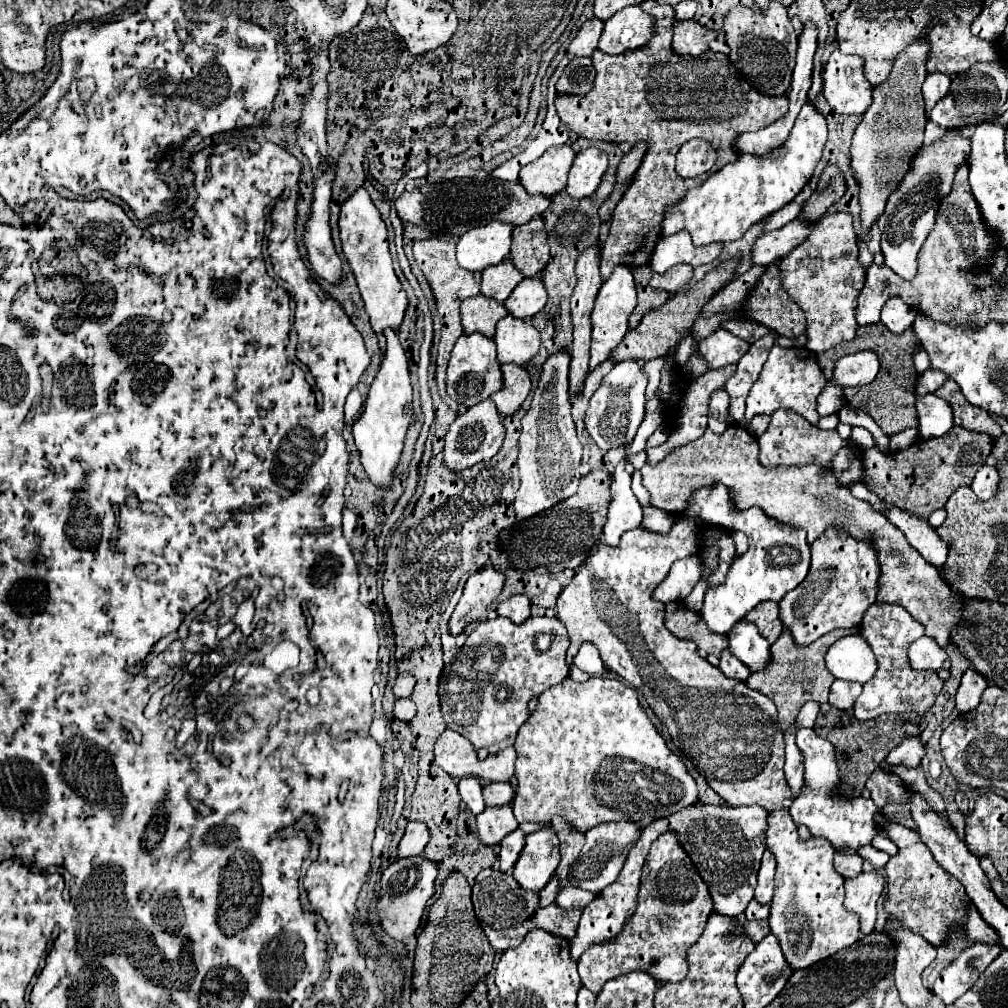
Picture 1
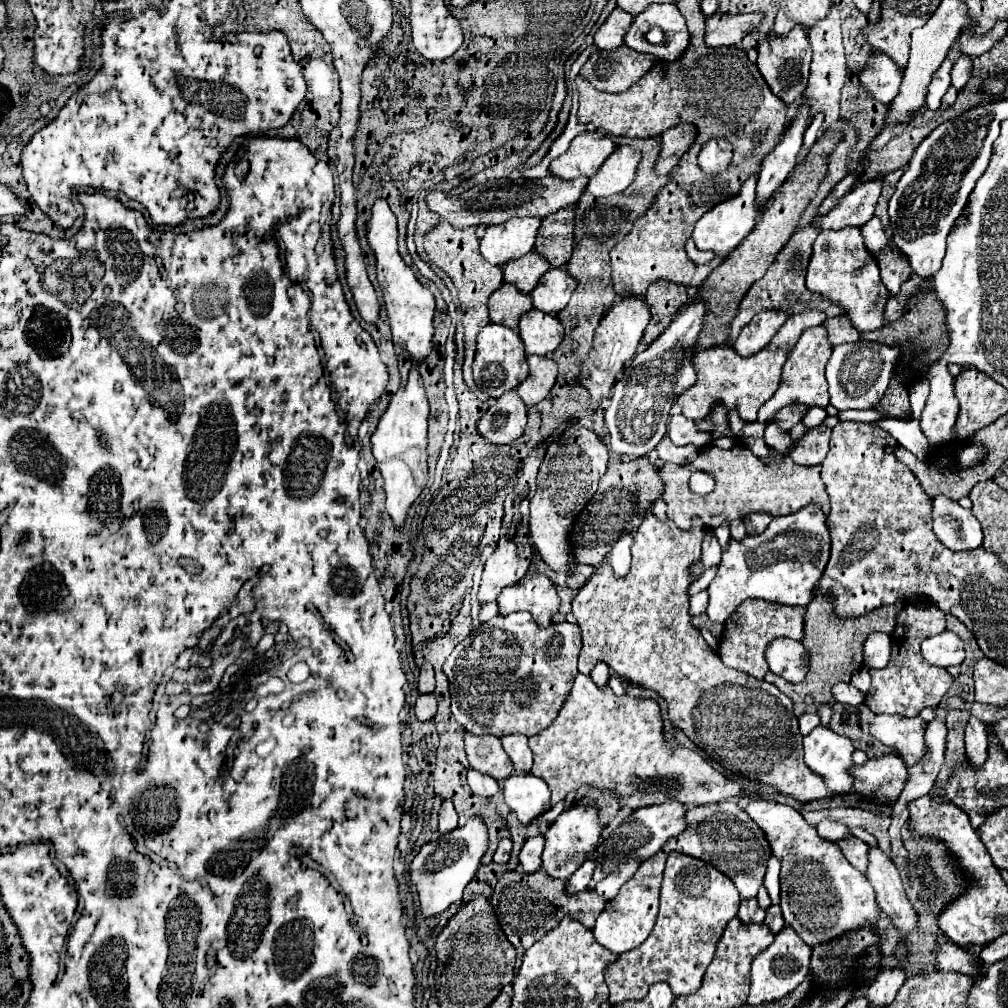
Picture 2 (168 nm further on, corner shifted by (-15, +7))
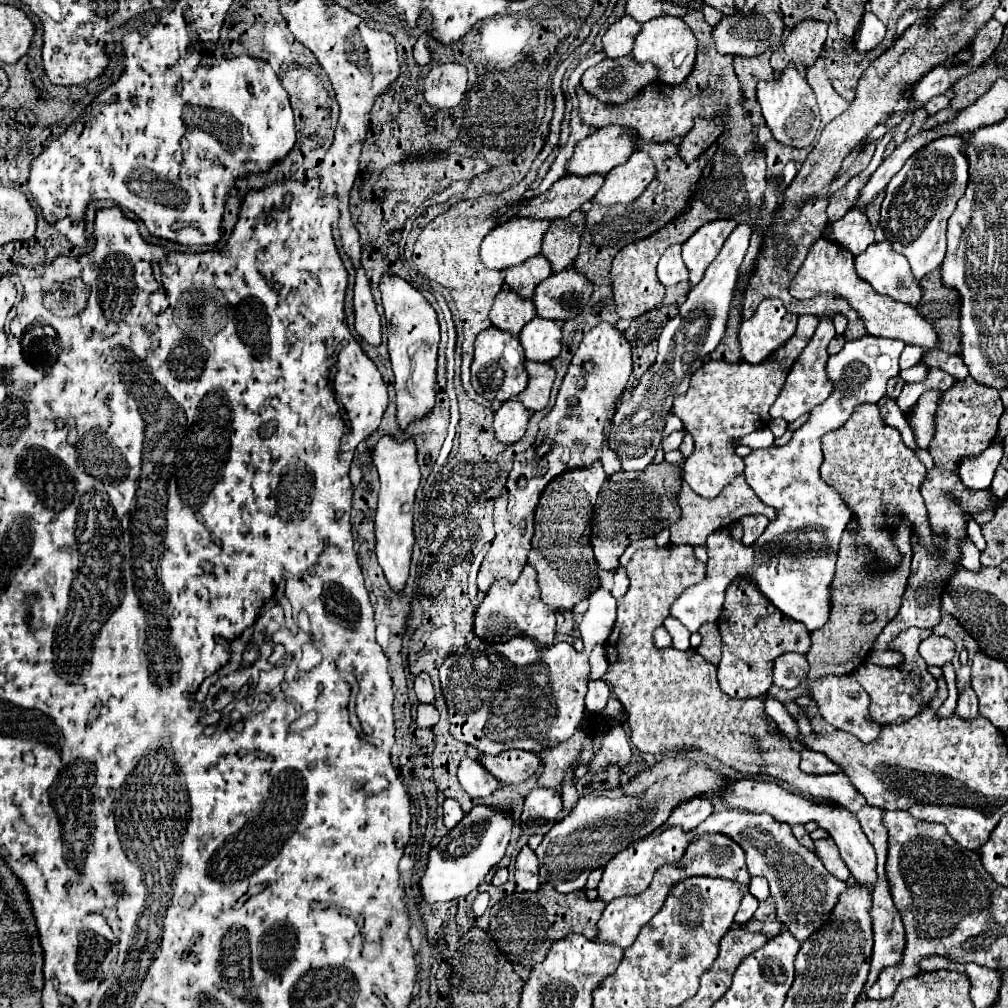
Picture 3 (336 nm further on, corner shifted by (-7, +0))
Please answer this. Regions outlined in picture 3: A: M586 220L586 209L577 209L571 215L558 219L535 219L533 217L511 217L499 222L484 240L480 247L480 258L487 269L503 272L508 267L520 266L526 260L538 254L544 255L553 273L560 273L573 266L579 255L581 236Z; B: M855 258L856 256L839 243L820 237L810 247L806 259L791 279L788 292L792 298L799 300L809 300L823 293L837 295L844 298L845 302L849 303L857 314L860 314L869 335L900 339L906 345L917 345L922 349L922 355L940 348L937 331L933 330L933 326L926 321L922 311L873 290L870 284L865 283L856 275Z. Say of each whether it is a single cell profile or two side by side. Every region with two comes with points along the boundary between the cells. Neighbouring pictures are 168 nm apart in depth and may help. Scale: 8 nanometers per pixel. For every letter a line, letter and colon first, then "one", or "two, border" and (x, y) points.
A: two, border (553, 220), (542, 237), (541, 253)
B: one

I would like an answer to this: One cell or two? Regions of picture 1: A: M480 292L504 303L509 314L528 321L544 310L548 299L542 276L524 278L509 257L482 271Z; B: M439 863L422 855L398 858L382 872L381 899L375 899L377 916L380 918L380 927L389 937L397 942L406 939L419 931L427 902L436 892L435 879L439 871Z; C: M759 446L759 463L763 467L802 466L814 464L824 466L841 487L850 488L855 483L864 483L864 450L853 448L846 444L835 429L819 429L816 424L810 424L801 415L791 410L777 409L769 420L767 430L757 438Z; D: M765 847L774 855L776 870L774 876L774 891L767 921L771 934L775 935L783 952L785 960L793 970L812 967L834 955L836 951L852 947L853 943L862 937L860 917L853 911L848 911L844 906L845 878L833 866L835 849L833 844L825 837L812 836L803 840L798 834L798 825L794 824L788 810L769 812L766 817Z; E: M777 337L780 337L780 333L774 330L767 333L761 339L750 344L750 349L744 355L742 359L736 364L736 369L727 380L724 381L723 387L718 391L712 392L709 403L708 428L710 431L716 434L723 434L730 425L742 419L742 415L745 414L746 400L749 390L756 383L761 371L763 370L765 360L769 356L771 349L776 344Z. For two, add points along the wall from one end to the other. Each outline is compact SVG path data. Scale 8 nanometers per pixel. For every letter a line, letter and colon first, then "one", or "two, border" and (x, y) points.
A: two, border (523, 277), (512, 290), (504, 302)
B: one
C: two, border (846, 444), (833, 456), (824, 466)
D: one
E: two, border (721, 388), (728, 394), (728, 411), (735, 422)

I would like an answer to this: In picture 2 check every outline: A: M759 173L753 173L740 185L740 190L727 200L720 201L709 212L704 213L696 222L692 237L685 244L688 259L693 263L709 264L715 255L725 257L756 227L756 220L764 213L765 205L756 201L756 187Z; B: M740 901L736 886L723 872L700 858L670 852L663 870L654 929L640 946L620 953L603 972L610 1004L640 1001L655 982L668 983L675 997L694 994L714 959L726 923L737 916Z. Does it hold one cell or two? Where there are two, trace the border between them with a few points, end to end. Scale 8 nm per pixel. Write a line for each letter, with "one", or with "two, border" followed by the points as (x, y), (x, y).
A: two, border (691, 237), (699, 249), (711, 250), (715, 254)
B: one

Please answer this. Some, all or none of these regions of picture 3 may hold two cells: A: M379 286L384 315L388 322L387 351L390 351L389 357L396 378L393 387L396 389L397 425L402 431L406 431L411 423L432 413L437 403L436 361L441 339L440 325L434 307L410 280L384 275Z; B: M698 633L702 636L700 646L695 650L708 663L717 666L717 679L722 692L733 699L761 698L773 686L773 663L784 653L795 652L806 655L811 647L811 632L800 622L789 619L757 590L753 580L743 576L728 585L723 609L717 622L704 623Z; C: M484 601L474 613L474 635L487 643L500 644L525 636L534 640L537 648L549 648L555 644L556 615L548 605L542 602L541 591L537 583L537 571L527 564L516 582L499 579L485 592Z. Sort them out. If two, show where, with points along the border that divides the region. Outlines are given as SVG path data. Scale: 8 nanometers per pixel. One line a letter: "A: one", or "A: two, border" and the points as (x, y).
A: one
B: two, border (717, 622), (716, 625), (721, 639), (721, 654), (718, 665)
C: one

